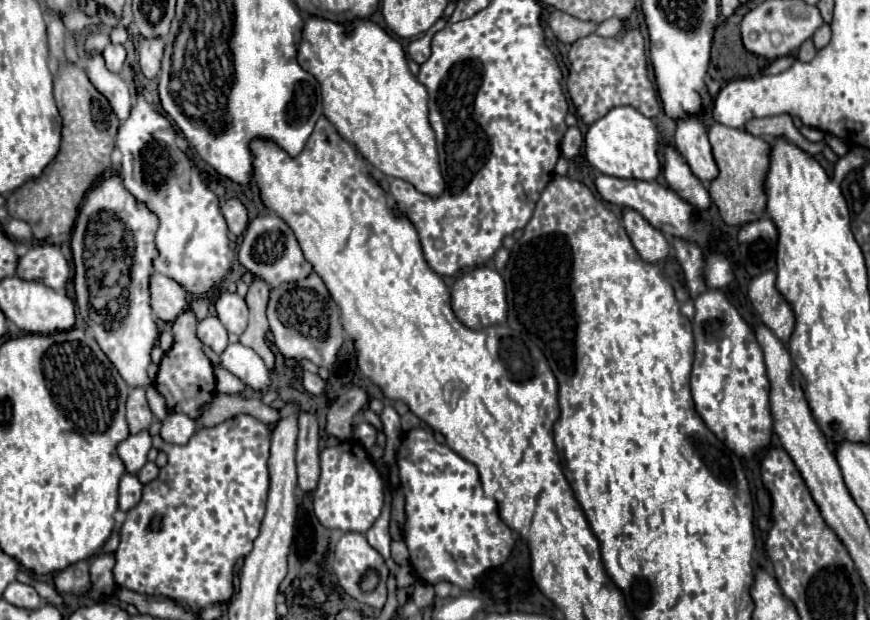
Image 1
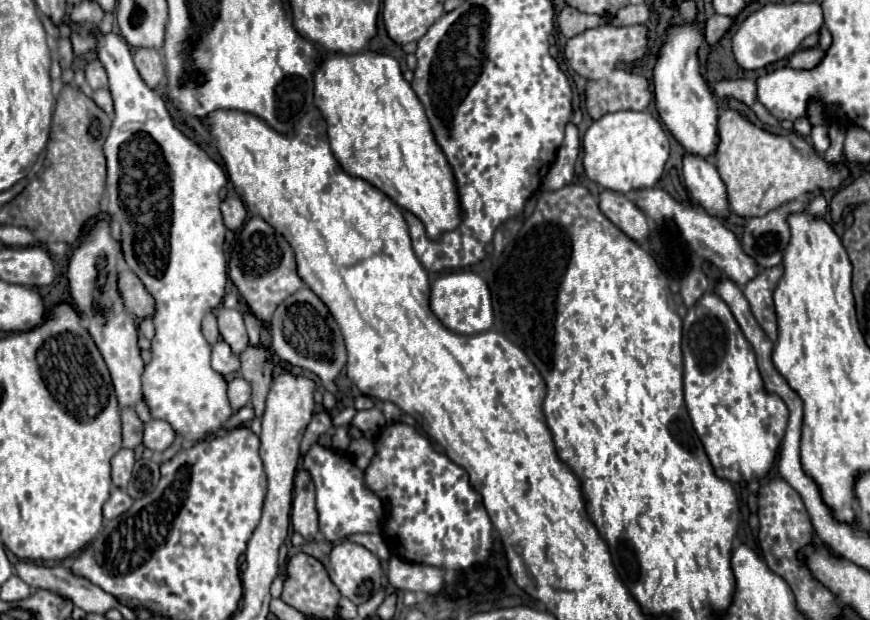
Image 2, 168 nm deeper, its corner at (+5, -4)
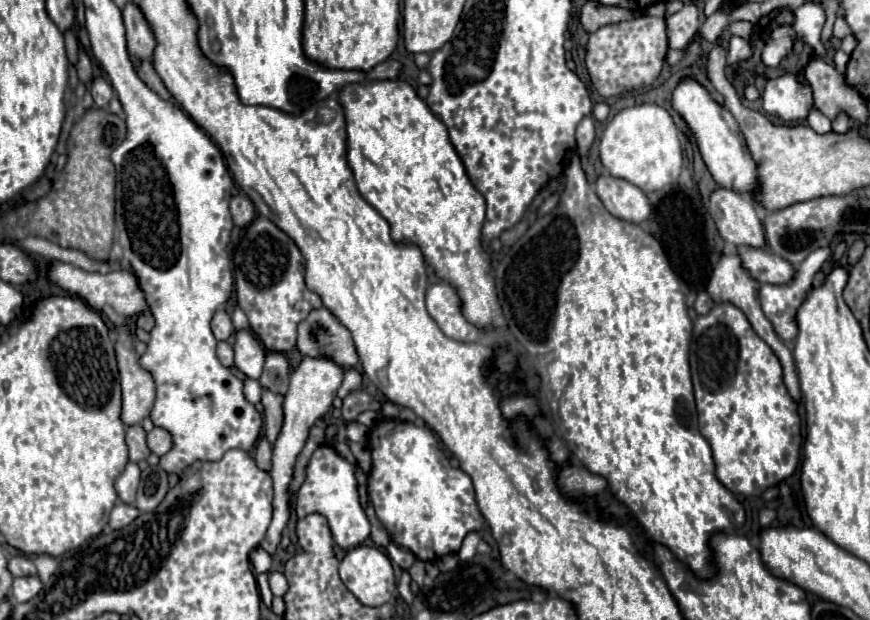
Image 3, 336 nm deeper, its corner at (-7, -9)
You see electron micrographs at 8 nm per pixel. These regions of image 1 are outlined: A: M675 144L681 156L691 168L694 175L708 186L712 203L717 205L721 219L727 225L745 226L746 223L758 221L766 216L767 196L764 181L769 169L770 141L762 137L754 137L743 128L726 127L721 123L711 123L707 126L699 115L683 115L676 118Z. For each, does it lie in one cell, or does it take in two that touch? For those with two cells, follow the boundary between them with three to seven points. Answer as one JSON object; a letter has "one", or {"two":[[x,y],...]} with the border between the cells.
{"A":{"two":[[707,126],[707,139],[717,167],[716,175],[707,185]]}}

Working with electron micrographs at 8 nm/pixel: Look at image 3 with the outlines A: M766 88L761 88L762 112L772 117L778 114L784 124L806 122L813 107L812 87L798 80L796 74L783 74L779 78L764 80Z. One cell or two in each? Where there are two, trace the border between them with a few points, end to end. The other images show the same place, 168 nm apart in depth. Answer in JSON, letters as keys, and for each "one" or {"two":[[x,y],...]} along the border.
{"A":"one"}

